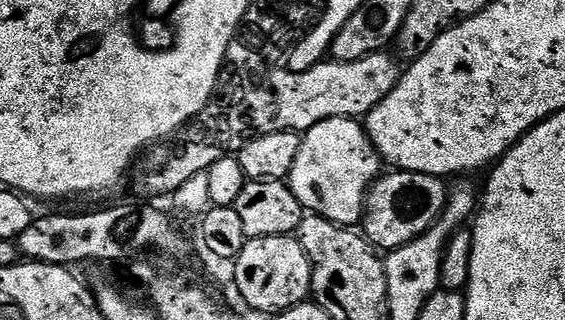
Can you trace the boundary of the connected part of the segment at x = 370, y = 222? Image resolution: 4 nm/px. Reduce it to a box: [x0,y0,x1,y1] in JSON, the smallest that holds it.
[363,171,449,251]

